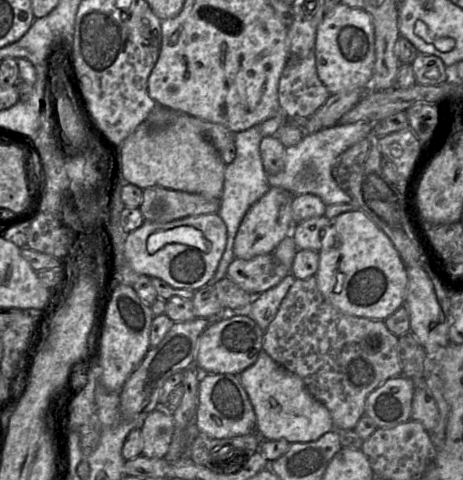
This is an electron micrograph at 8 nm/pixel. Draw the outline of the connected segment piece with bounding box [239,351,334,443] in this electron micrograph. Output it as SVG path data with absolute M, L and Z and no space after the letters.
M265 351L240 375L256 416L256 430L264 440L310 442L334 429L329 410L316 400L303 380L276 363Z

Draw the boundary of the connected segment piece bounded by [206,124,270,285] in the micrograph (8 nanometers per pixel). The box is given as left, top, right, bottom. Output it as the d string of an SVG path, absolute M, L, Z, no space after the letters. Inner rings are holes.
M260 124L238 132L234 136L236 158L225 166L223 191L220 197L220 208L217 212L227 228L227 244L214 277L206 285L213 285L227 276L228 267L235 258L234 241L241 221L249 208L270 188L260 155L261 139Z

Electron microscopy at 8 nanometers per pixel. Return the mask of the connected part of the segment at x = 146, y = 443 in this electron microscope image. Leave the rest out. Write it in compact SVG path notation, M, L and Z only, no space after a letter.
M154 410L146 416L140 431L143 439L141 455L148 458L164 458L174 432L173 416Z

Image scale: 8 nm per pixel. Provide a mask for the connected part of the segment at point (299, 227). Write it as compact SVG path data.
M325 215L306 219L294 226L291 235L299 250L320 251L322 238L333 226L333 219Z

